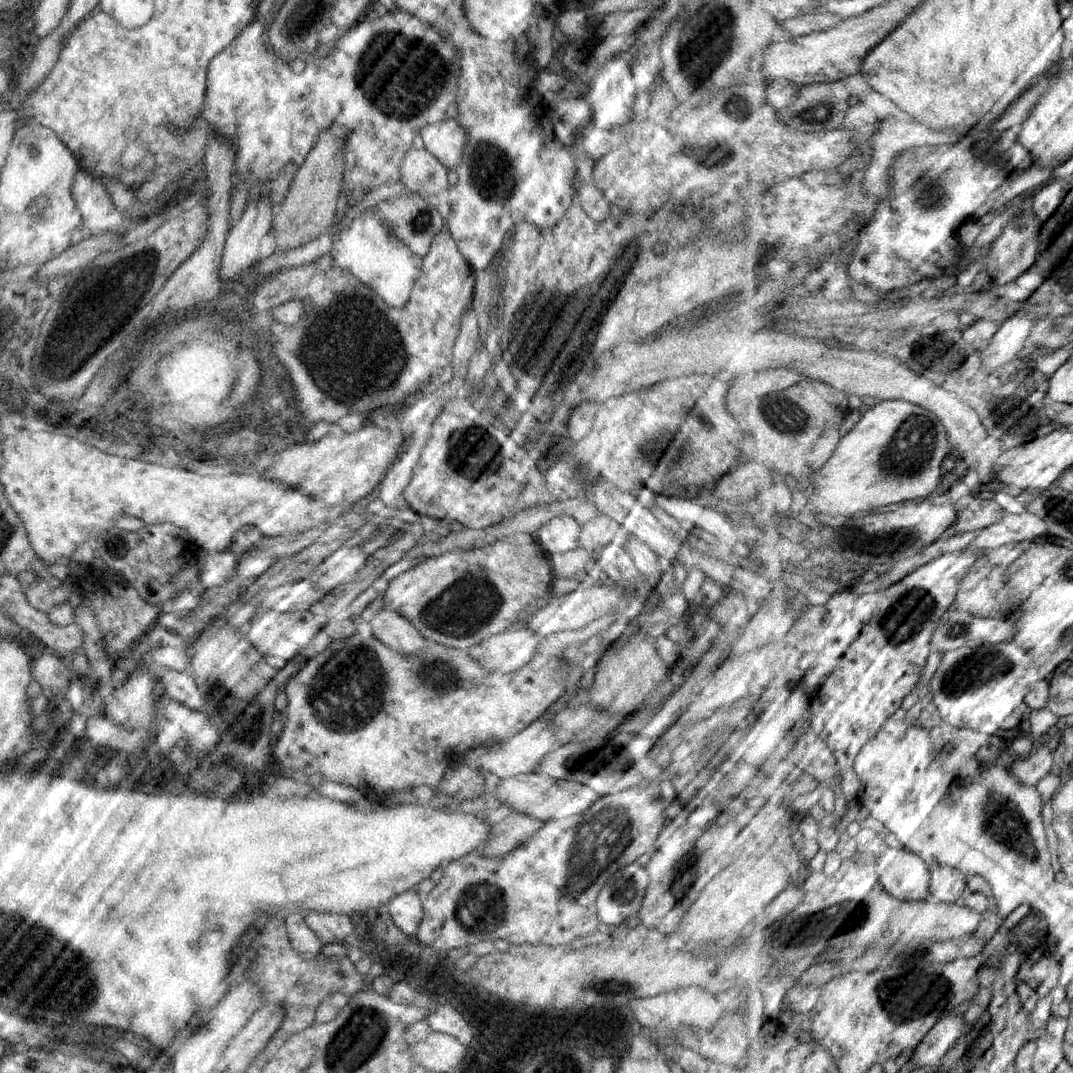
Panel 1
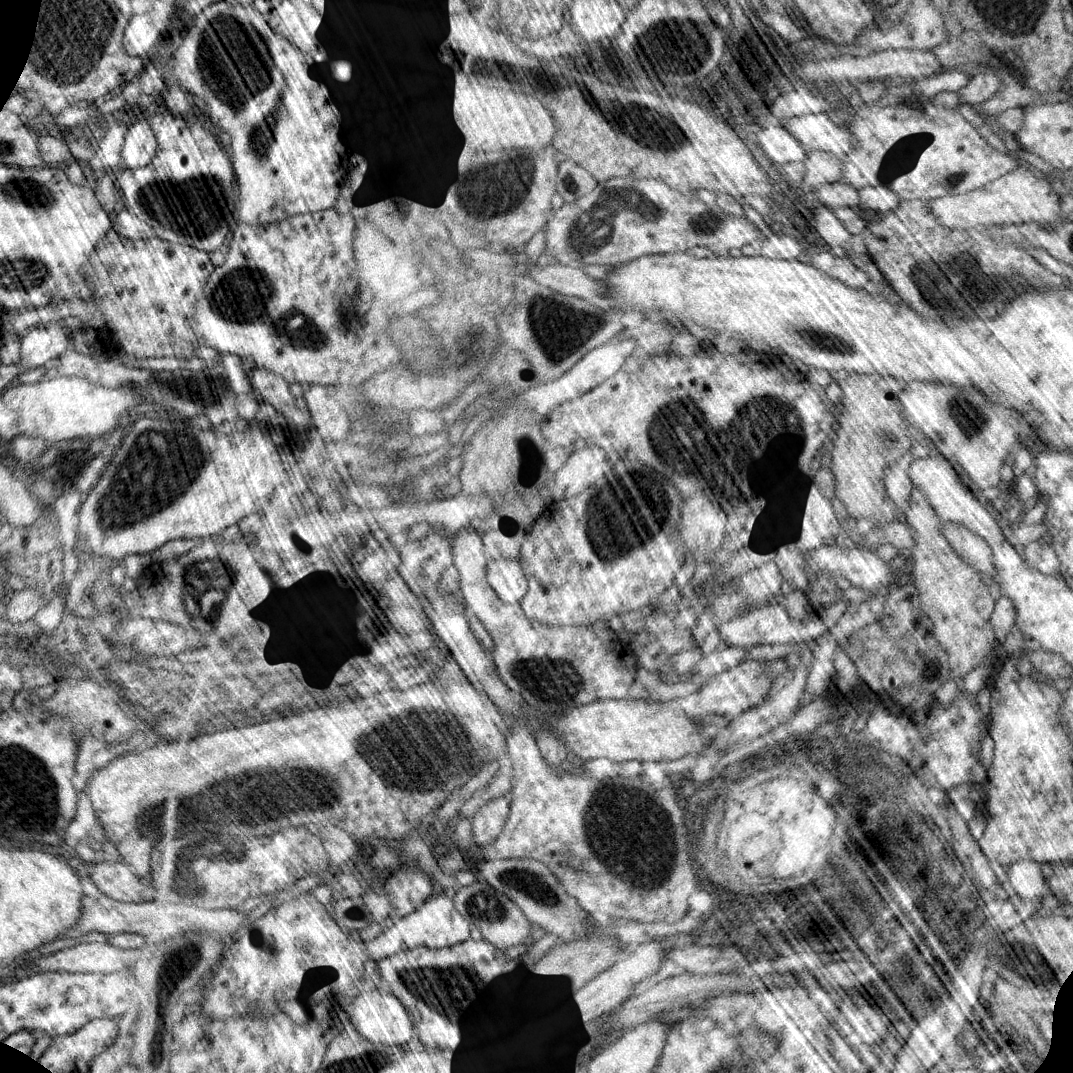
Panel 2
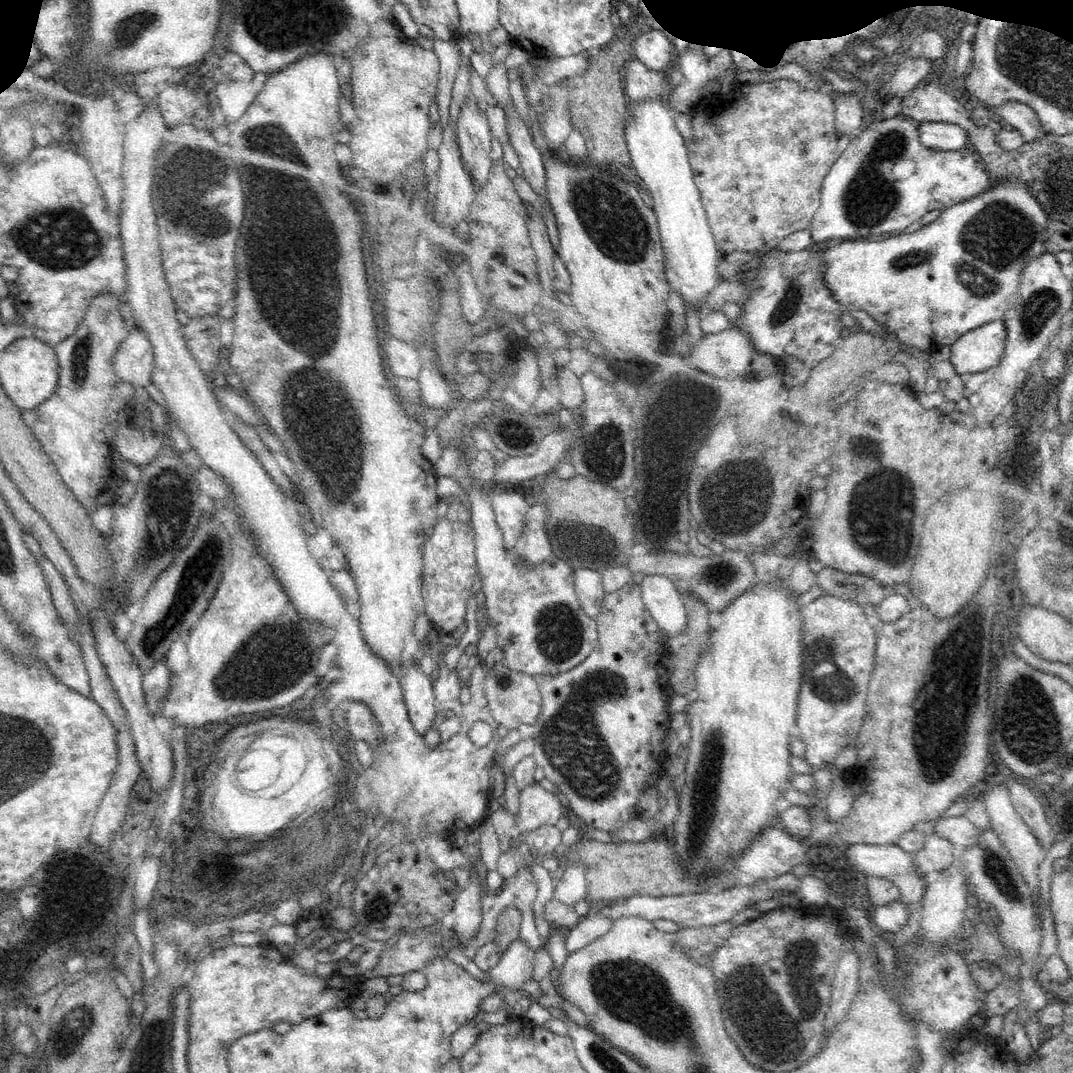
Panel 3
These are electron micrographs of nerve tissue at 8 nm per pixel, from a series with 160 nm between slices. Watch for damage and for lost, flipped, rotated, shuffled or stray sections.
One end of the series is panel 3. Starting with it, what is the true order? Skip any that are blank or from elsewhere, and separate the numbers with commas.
3, 2, 1

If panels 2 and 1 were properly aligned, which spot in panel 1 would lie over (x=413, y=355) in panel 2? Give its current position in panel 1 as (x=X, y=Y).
(x=734, y=688)

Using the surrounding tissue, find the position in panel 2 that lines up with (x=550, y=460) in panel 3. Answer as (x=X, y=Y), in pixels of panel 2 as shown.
(x=438, y=550)

